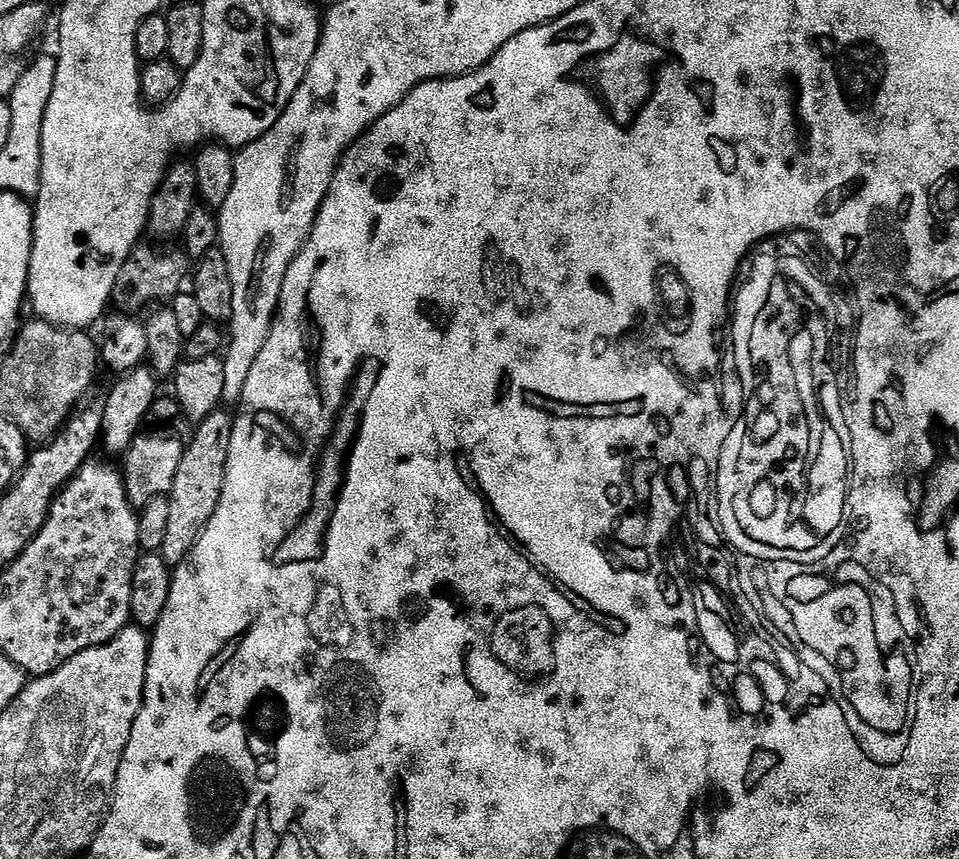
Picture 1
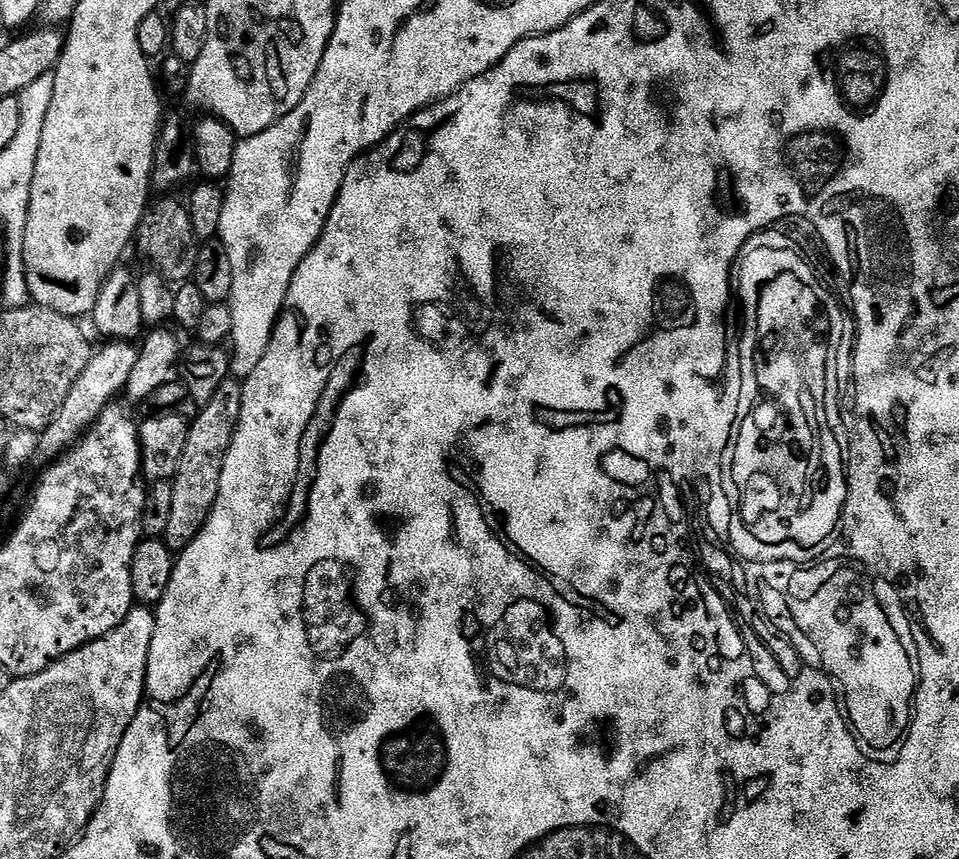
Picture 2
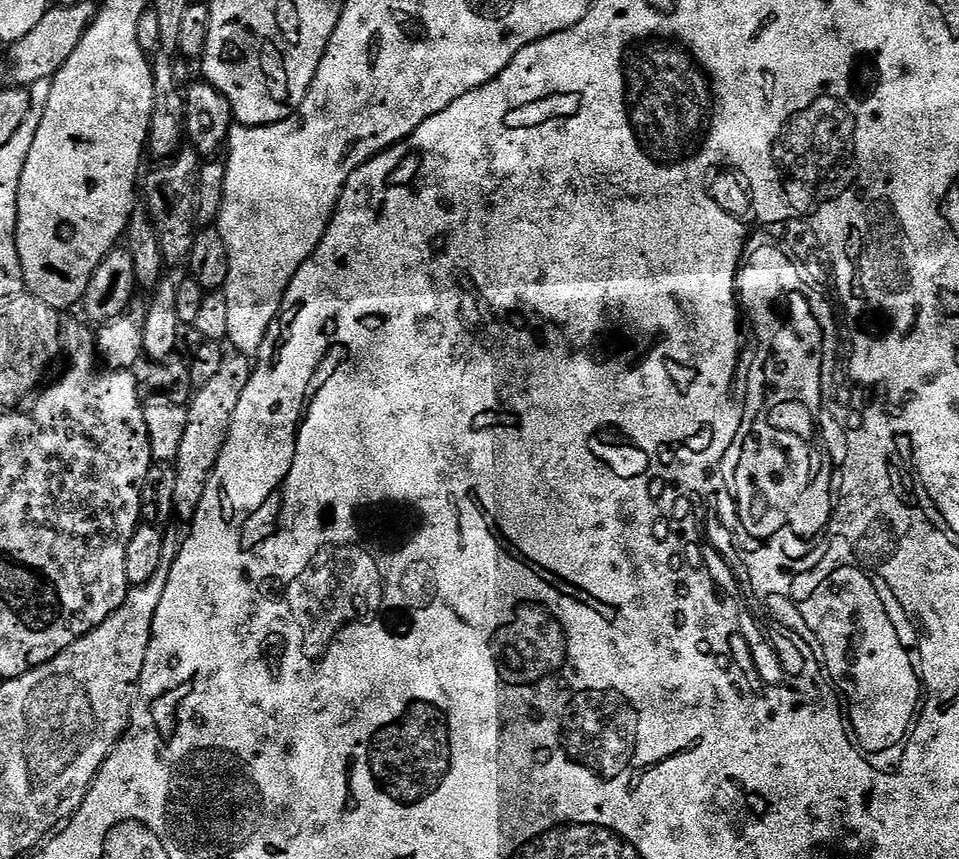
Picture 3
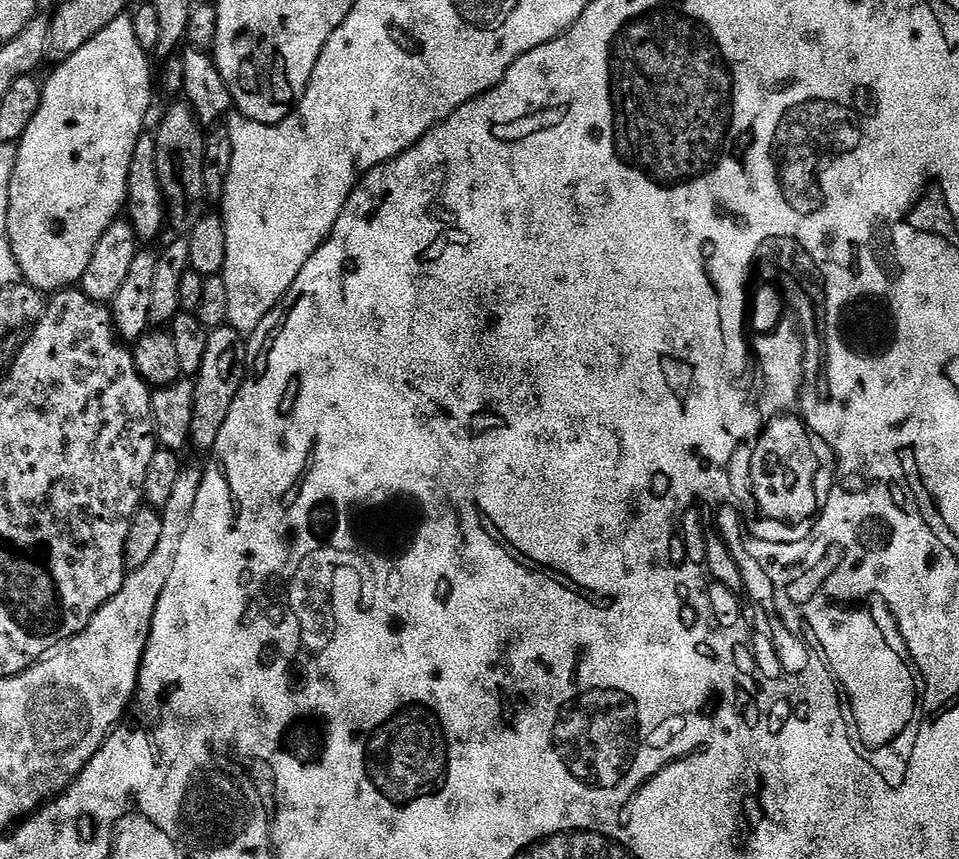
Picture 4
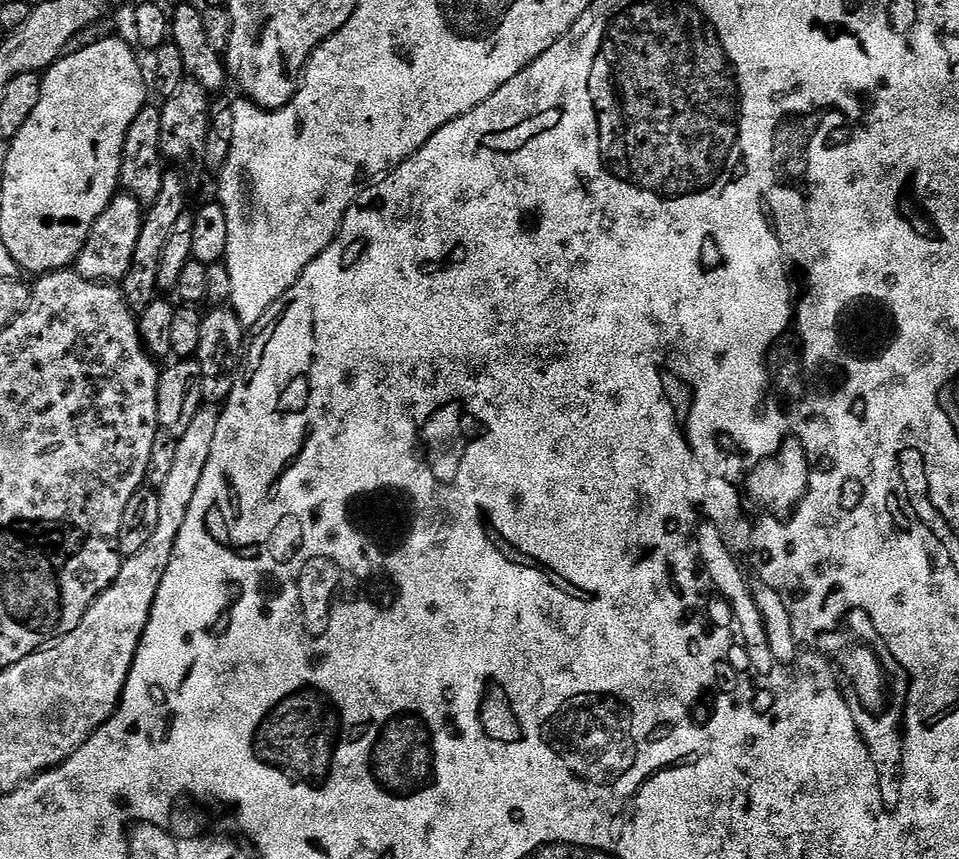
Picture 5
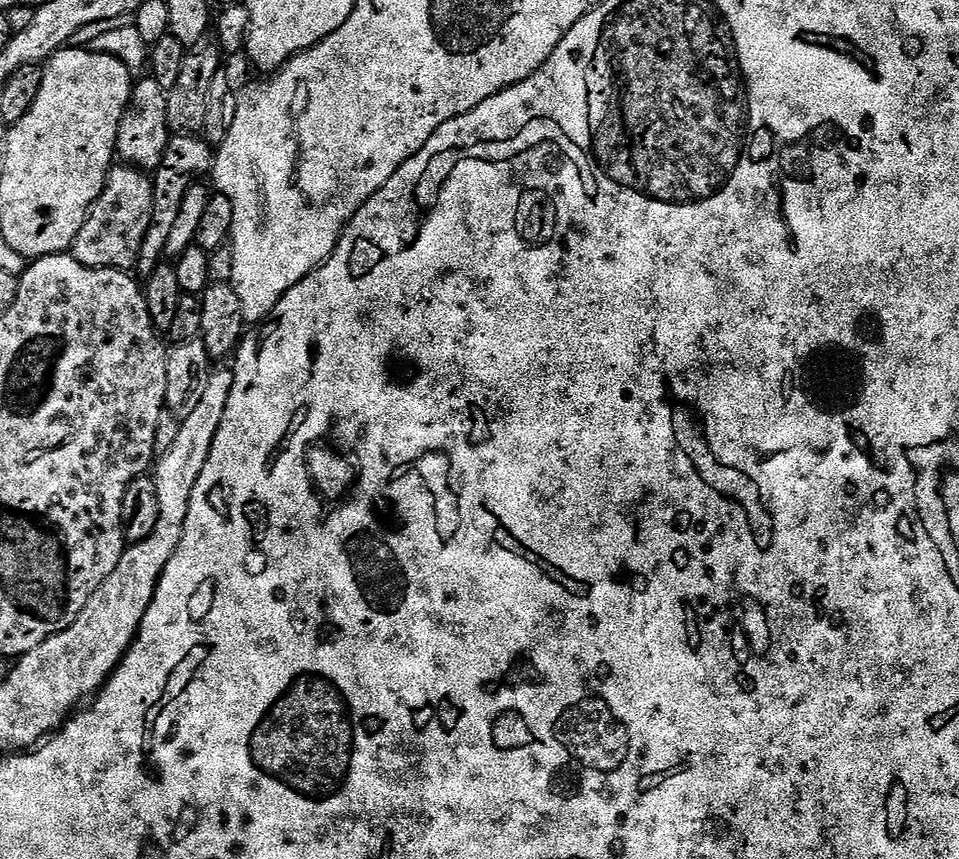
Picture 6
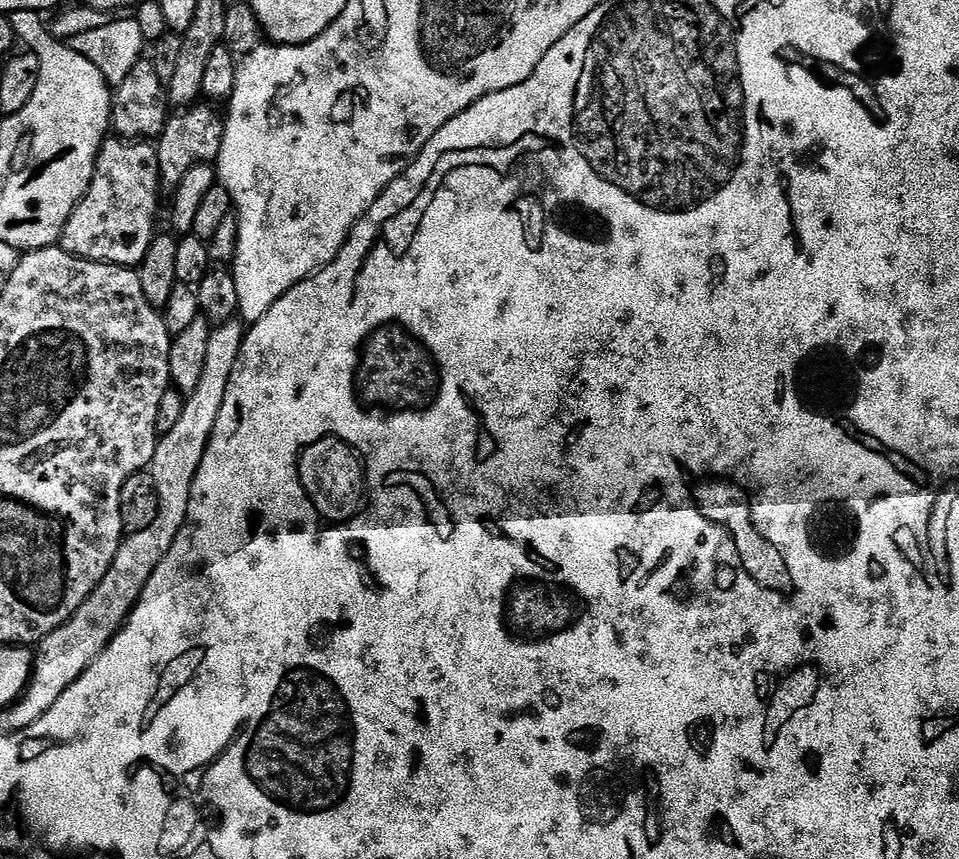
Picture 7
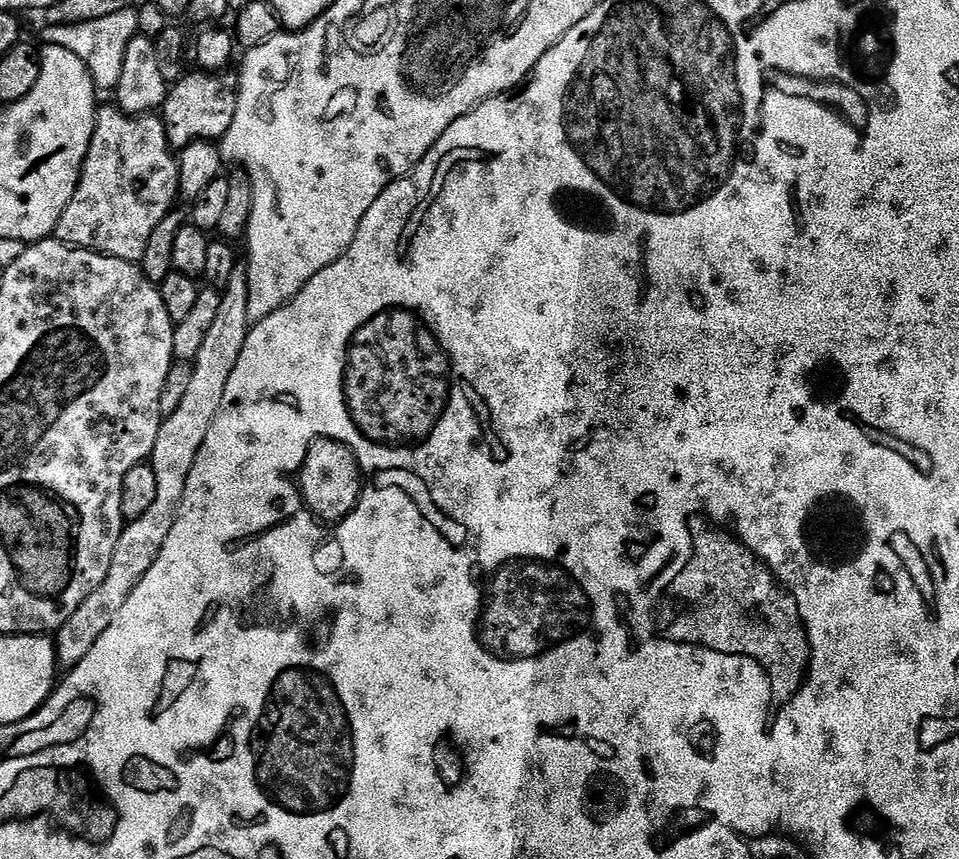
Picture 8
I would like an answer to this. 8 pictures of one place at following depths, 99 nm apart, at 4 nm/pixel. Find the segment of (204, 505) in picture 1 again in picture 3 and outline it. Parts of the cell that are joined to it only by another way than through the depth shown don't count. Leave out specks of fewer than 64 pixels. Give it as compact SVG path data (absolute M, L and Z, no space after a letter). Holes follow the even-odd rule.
M229 351L222 358L222 364L218 366L214 378L199 385L191 393L192 401L187 401L186 435L182 438L182 447L178 449L178 458L174 462L178 474L174 490L177 521L191 522L196 516L202 494L206 494L206 482L210 482L210 474L214 474L214 466L222 454L222 446L226 446L228 441L230 422L234 422L234 410L238 410L238 398L242 398L242 390L246 390L246 382L250 382L252 365L253 361L241 352Z

